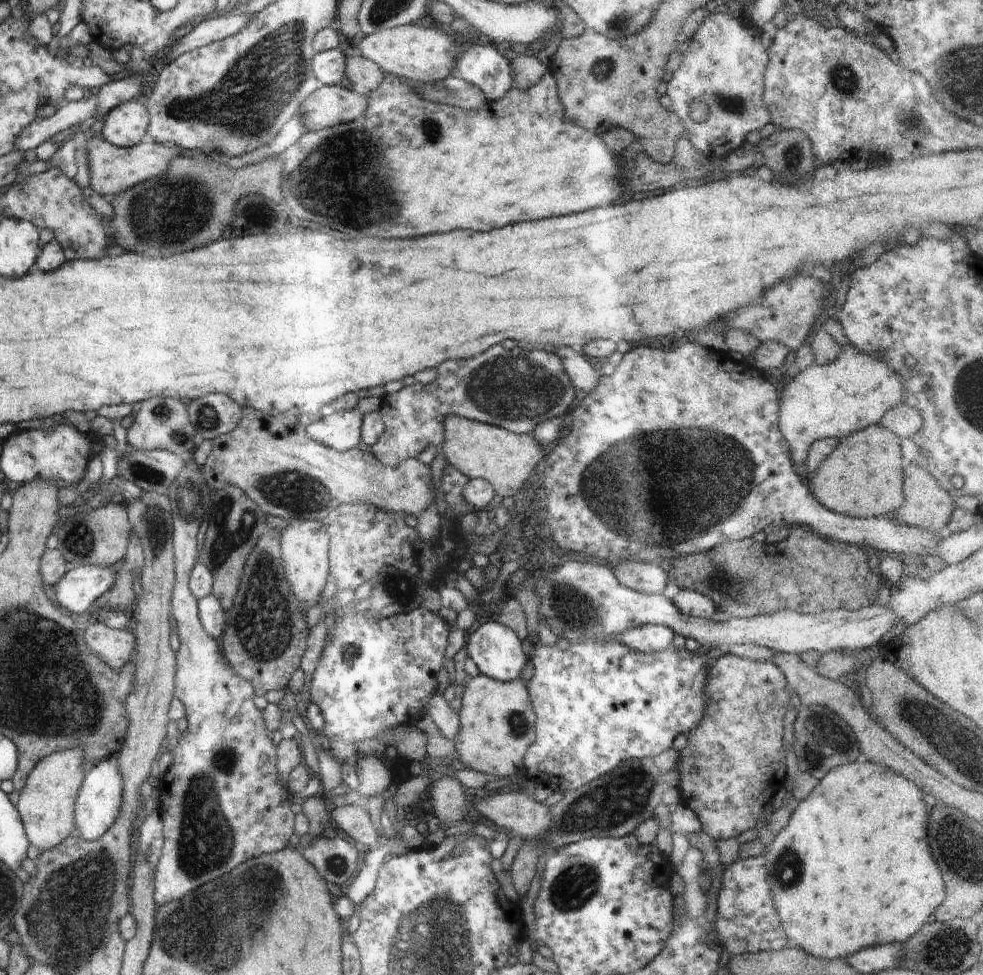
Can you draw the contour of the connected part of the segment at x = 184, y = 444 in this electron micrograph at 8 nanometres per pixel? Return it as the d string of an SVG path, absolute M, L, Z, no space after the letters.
M152 397L137 405L133 423L126 436L129 448L135 450L166 450L187 457L196 449L194 426L190 424L187 402L180 398Z

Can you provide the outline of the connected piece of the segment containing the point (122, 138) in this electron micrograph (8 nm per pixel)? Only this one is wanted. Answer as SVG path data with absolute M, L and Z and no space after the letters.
M140 99L129 100L115 106L103 117L102 138L114 146L137 145L148 130L148 112Z

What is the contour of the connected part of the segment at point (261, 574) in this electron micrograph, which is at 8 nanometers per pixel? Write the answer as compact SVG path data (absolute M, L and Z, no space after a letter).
M268 529L250 550L240 576L236 600L226 611L226 624L218 639L232 670L252 684L256 695L287 688L292 674L300 668L310 629L300 612L300 602L286 580L280 535L278 530Z

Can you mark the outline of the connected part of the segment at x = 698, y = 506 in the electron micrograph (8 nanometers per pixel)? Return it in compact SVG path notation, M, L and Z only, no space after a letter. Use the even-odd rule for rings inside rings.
M682 344L682 346L676 346L674 350L638 346L623 355L620 364L615 366L614 374L602 375L598 384L594 386L594 390L590 390L590 394L581 395L578 407L568 414L568 420L572 422L572 424L570 423L570 432L566 438L559 440L558 446L548 456L546 455L542 462L544 464L548 526L552 530L554 542L562 550L580 552L580 555L588 554L594 558L602 558L602 552L612 552L620 558L626 556L627 561L646 561L656 565L661 560L704 552L724 542L741 541L752 537L760 530L768 529L770 524L780 524L780 526L789 527L809 527L820 536L842 543L860 545L881 556L898 553L914 555L927 560L938 542L952 536L952 532L947 527L943 527L938 532L930 532L930 530L924 532L916 526L902 525L888 517L849 517L822 506L793 469L789 444L784 440L784 436L778 428L780 401L774 385L768 382L765 372L757 371L746 362L740 361L736 364L734 362L726 353L704 348L700 344Z

